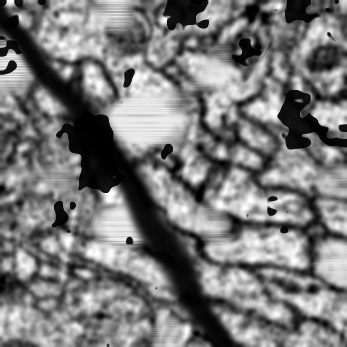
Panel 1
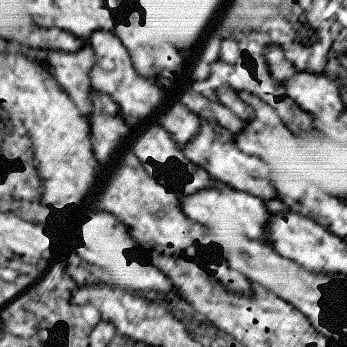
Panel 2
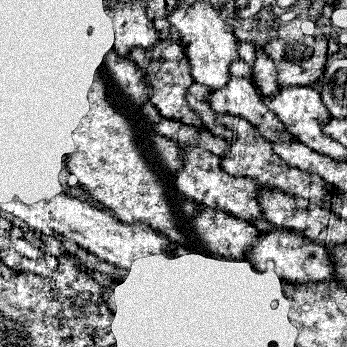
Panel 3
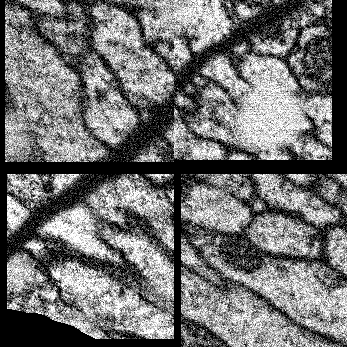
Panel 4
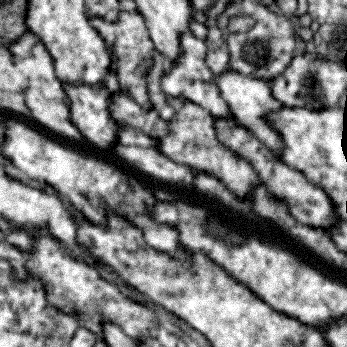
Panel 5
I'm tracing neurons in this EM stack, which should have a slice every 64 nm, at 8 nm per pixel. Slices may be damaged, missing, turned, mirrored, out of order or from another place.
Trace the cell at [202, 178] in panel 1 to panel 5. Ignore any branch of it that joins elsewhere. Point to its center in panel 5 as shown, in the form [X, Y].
[90, 109]

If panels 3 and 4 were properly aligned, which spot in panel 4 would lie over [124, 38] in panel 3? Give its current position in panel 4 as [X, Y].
[154, 36]

